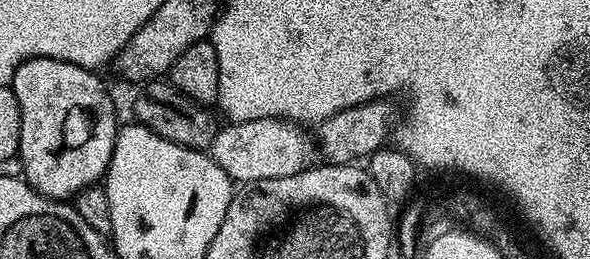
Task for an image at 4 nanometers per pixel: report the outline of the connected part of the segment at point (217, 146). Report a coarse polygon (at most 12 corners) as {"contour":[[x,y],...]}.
{"contour":[[227,123],[209,156],[235,183],[297,175],[317,157],[302,124]]}

